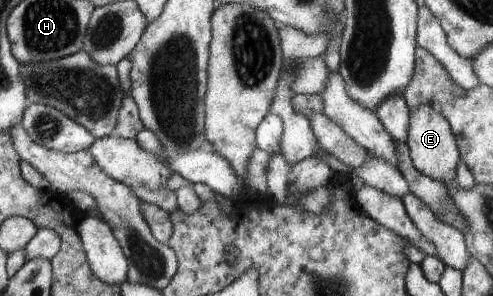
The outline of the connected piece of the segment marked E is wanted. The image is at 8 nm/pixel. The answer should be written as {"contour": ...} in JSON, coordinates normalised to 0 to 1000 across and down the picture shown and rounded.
{"contour":[[[868,348],[844,361],[840,375],[830,375],[828,405],[828,510],[836,557],[864,598],[880,611],[921,611],[925,601],[925,571],[933,524],[925,466],[921,463],[913,419],[897,382],[876,368]]]}

